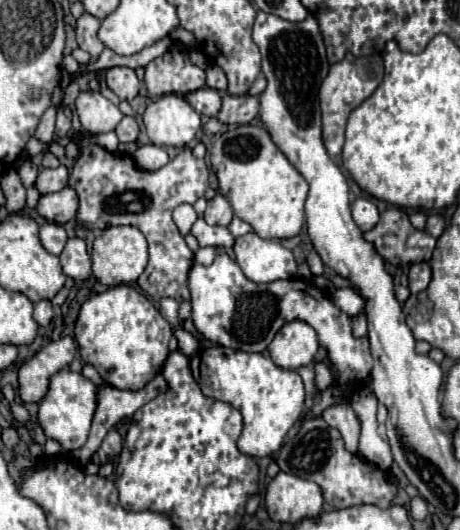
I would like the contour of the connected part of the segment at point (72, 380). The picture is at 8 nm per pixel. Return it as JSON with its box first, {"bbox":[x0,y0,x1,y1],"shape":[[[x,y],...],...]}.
{"bbox":[37,368,97,452],"shape":[[[69,368],[51,376],[51,384],[39,404],[39,416],[37,416],[47,438],[57,440],[69,452],[81,448],[89,436],[89,426],[91,426],[91,418],[93,418],[95,402],[97,402],[95,392],[97,392],[95,384],[89,378]]]}

